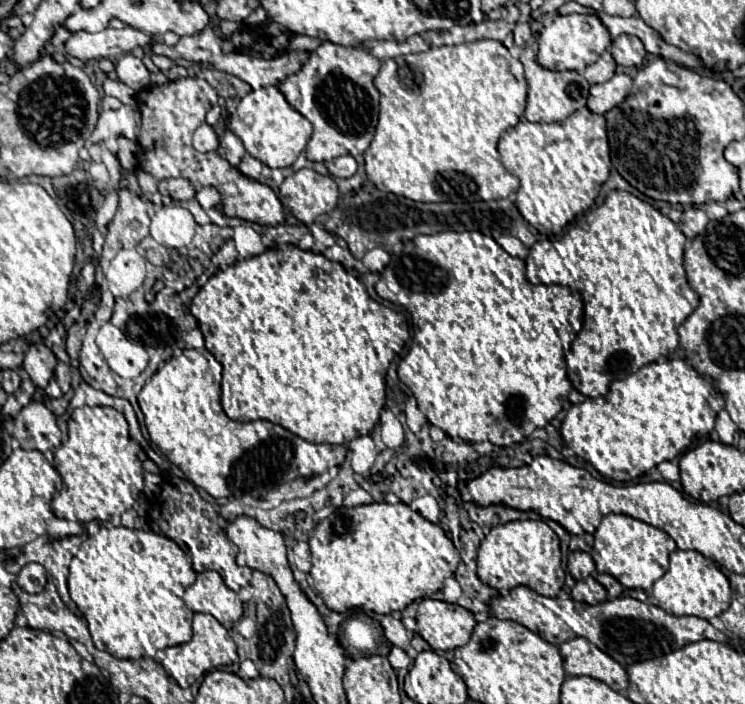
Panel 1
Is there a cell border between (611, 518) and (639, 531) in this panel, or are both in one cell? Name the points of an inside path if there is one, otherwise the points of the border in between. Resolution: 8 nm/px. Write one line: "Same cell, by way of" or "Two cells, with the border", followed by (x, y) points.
Same cell, by way of (633, 535)

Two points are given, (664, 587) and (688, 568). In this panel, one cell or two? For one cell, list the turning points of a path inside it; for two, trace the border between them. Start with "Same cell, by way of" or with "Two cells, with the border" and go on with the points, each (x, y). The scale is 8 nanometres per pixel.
Same cell, by way of (674, 591), (684, 588)

